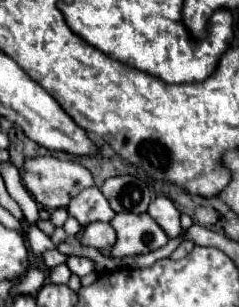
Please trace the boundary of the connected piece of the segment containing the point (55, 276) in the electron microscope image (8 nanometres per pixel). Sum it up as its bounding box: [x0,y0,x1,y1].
[50,263,72,285]

